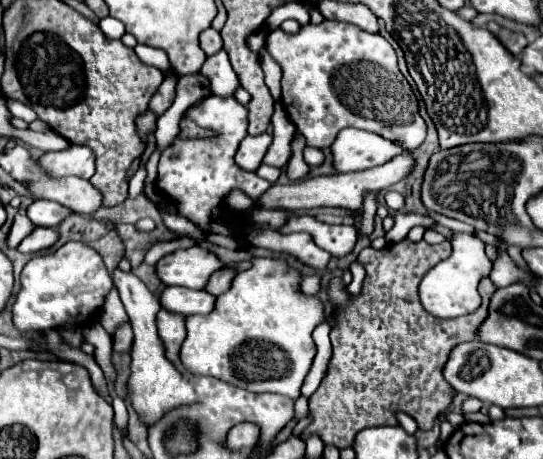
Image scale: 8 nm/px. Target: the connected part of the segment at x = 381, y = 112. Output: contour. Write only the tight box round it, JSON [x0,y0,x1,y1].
[266,20,426,150]

